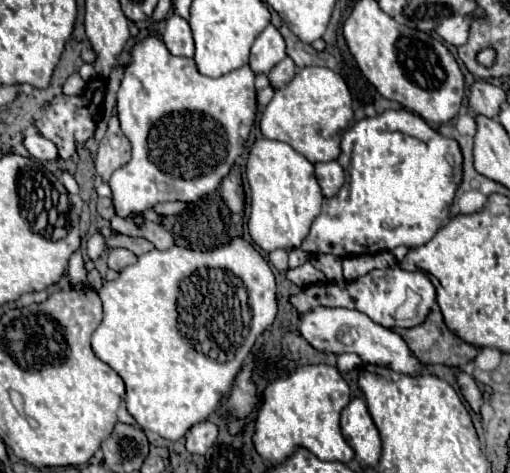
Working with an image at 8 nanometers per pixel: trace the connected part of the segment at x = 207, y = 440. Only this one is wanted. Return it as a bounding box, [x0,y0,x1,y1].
[186,422,218,454]

